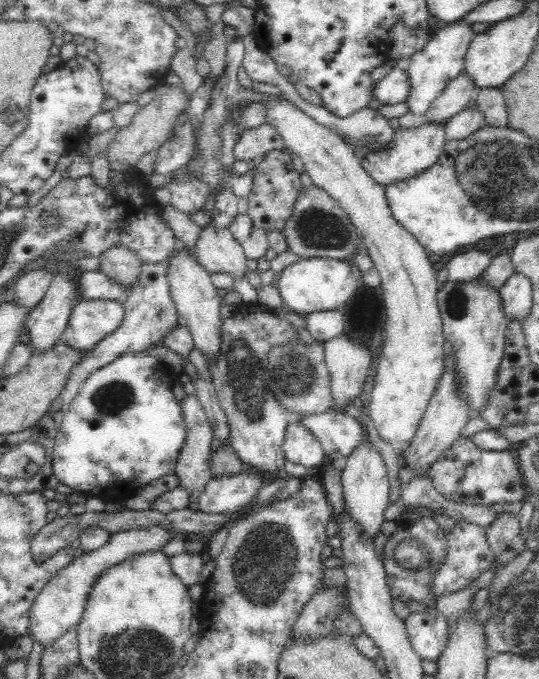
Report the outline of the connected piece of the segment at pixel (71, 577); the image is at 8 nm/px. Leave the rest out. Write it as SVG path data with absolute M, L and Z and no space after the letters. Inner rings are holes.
M161 525L152 526L149 529L132 528L128 531L111 533L110 540L98 548L84 552L82 555L74 558L64 568L61 568L48 582L41 588L36 595L30 607L28 614L27 634L32 638L35 644L46 646L64 636L66 632L77 627L80 618L82 618L85 600L87 599L89 588L93 580L100 571L110 565L120 562L125 556L135 552L146 552L152 549L158 549L166 545L168 541L168 532Z

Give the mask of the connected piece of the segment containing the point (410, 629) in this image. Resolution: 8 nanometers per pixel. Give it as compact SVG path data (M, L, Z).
M434 607L411 612L403 620L411 645L420 658L436 660L447 643L449 623L446 616Z

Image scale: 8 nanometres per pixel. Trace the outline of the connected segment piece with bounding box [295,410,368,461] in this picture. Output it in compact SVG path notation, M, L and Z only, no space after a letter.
M330 410L320 414L300 414L295 422L307 428L320 441L325 456L340 461L352 452L352 449L368 439L368 433L356 418Z

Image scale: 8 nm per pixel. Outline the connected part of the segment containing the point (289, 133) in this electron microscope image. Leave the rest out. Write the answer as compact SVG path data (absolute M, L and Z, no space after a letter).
M286 101L267 102L266 123L278 129L289 150L302 158L305 171L316 186L323 188L349 214L362 241L368 247L384 288L384 306L386 306L386 332L382 342L378 342L380 356L377 365L375 388L368 412L369 424L377 435L388 444L409 443L418 430L422 414L432 398L432 393L442 372L444 372L444 341L442 319L436 304L435 270L430 266L425 248L391 215L383 185L379 185L361 165L361 157L353 148L332 129L318 124L303 110Z

